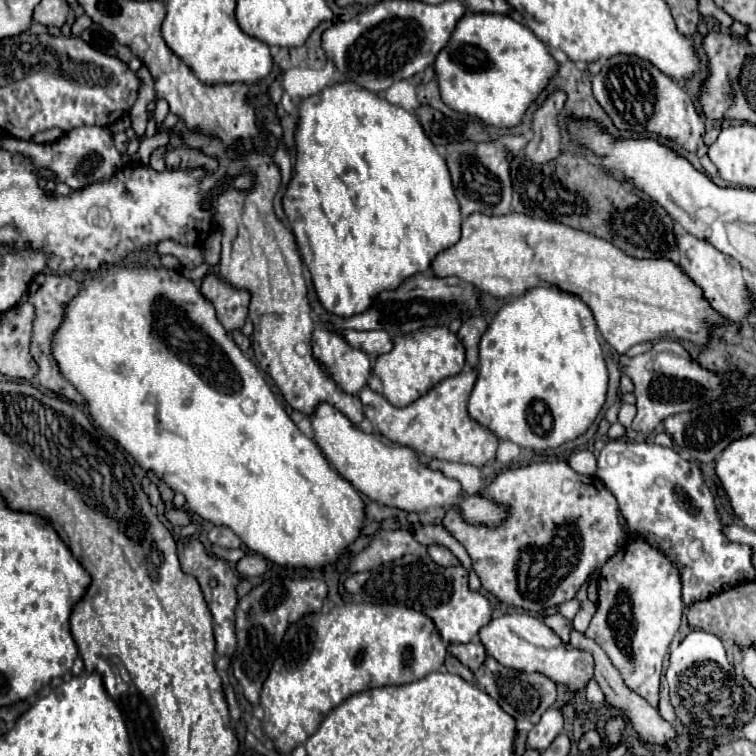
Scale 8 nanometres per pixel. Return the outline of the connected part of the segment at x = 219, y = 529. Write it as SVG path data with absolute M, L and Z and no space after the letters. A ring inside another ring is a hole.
M213 526L209 532L209 540L211 540L211 544L223 546L223 548L239 548L241 546L239 536L227 526Z

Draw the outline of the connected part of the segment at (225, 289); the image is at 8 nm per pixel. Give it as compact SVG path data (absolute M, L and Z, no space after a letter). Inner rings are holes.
M207 274L201 282L201 292L213 302L217 318L225 326L225 330L233 332L243 326L249 312L249 300L251 300L249 290L239 290L229 282L221 280L219 276Z

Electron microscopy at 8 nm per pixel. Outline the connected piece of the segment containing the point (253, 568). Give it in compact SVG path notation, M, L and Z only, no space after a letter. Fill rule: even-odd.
M245 554L237 562L237 570L243 576L261 576L267 570L267 564L265 564L265 558L259 554Z

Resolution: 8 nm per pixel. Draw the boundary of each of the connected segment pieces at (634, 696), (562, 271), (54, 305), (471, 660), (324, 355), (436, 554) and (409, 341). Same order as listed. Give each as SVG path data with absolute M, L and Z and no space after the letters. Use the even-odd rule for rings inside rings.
M571 630L571 640L569 640L569 642L571 642L571 646L583 648L583 650L587 650L587 652L591 652L591 654L595 656L595 680L597 680L597 684L599 684L601 690L605 692L607 702L609 702L611 706L615 706L619 712L623 712L623 714L629 718L629 722L633 724L633 728L635 728L635 732L637 732L639 736L643 736L643 738L645 738L647 742L651 742L651 744L665 744L669 738L675 736L673 726L659 716L657 708L653 708L645 698L641 698L637 692L633 692L631 688L625 686L625 682L623 682L619 670L611 664L609 656L601 650L601 646L599 646L595 640L587 638L585 634L581 634L581 632L577 632L577 630Z
M473 212L463 220L461 240L439 252L431 262L431 270L437 278L457 276L475 286L479 292L499 298L519 296L523 288L535 286L557 286L565 292L571 292L591 308L599 332L617 350L617 354L625 354L635 344L665 338L681 338L699 344L699 340L707 340L707 324L711 324L711 320L715 320L715 324L723 322L721 316L707 304L707 300L703 300L701 288L695 286L693 280L687 280L677 264L669 260L631 260L631 256L619 252L619 248L599 240L597 236L519 212L509 212L503 216L485 216L481 212Z
M41 272L33 278L33 282L29 284L29 290L27 290L29 302L35 306L35 320L33 320L33 334L31 334L31 348L29 350L31 350L33 360L39 366L39 372L37 372L39 384L55 394L65 396L67 400L83 404L83 396L79 396L79 392L75 390L73 384L67 384L67 380L63 380L63 376L59 376L59 366L51 358L51 336L63 320L63 304L67 304L67 300L71 300L71 296L75 296L77 290L79 290L77 280L67 276L67 274L59 276L59 274L51 274L51 272Z
M473 640L471 644L465 644L465 648L467 648L467 662L465 664L467 664L469 670L475 672L487 658L485 648L483 648L483 644L479 640Z
M317 326L313 330L313 354L347 394L357 394L367 384L371 374L367 352L349 346L339 332Z
M431 544L431 546L427 546L427 552L429 552L431 560L435 560L439 566L449 566L449 564L455 566L455 564L459 564L459 560L453 556L453 552L449 548L445 548L445 546Z
M425 326L409 334L397 334L391 338L393 350L379 354L373 366L373 374L383 384L383 396L395 406L407 406L415 402L427 388L439 384L447 376L455 376L465 366L465 348L449 326Z

